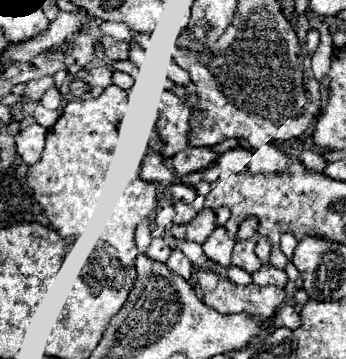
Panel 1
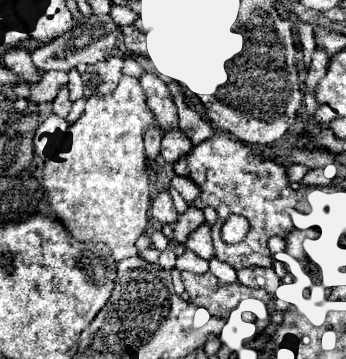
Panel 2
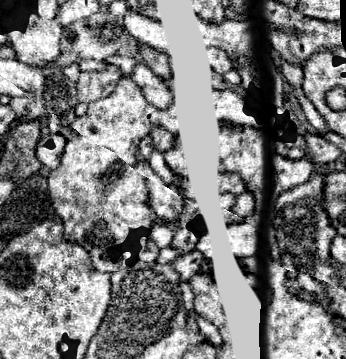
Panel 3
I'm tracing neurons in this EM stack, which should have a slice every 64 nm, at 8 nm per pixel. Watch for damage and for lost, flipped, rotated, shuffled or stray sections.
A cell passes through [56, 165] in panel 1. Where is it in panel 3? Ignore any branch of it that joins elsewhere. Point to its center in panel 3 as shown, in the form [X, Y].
[99, 188]

